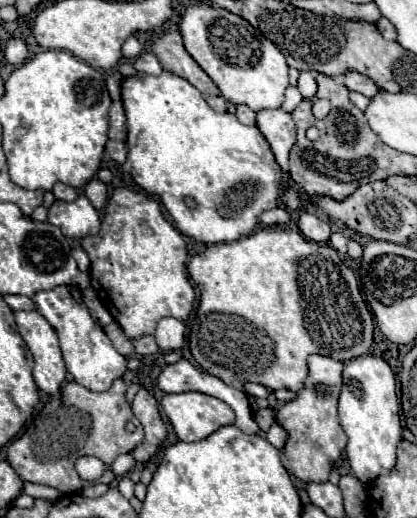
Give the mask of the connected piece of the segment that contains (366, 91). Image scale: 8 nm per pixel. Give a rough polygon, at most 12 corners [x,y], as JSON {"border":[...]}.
{"border":[[345,74],[343,84],[349,90],[361,92],[367,98],[379,92],[371,78]]}

